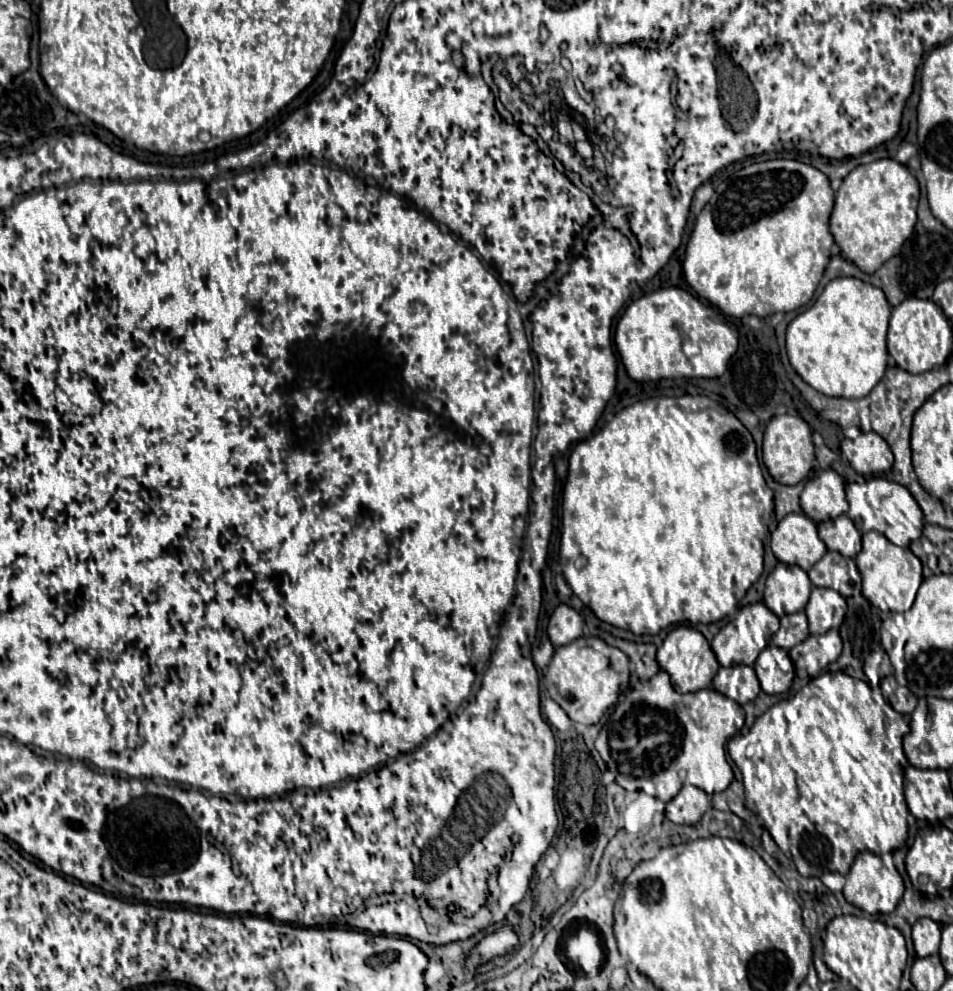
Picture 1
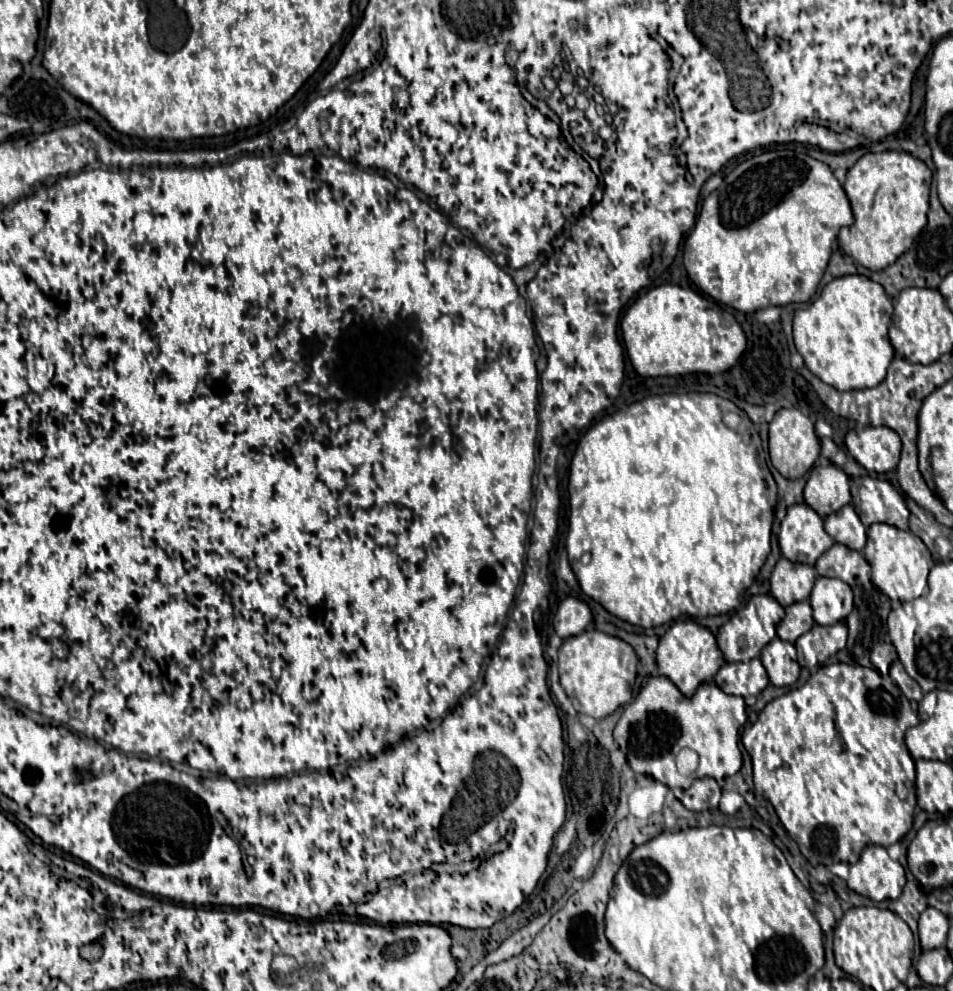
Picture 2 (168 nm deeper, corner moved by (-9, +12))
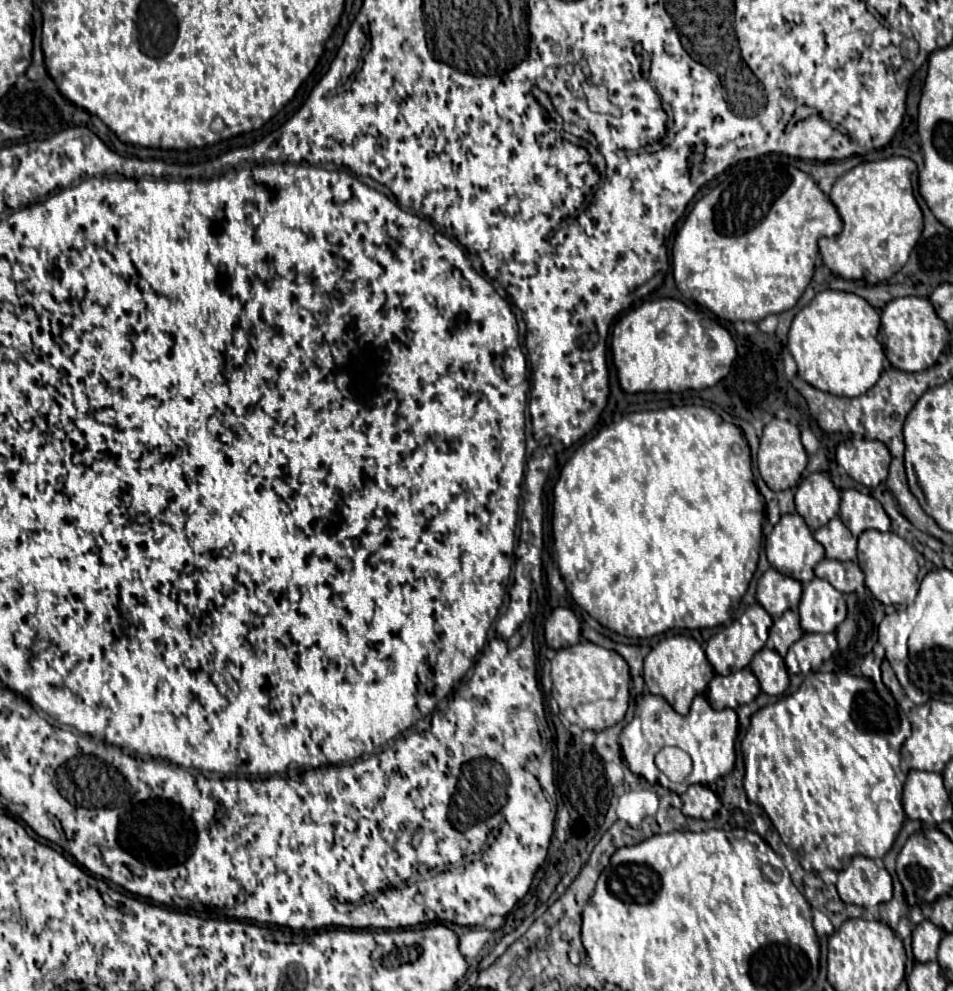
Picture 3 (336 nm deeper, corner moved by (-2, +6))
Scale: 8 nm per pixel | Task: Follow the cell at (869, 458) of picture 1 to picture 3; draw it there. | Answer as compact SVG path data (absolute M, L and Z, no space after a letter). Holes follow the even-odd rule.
M852 438L836 448L836 462L862 486L876 488L888 476L890 452L878 440Z

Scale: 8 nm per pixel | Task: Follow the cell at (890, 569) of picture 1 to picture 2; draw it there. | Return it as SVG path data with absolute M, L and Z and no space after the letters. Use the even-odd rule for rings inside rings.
M873 524L867 528L867 546L865 558L871 564L871 582L887 594L893 602L915 600L927 588L929 574L929 554L927 546L913 534L899 530L889 524Z

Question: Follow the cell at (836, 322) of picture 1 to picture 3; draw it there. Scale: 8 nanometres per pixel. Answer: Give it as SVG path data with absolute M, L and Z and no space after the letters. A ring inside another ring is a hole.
M824 290L818 292L808 306L804 306L796 318L792 320L790 334L788 334L788 350L798 366L798 376L804 378L810 386L836 394L836 396L860 396L868 388L872 388L884 366L884 350L878 342L876 334L880 328L880 316L878 312L860 296L836 292L836 290Z

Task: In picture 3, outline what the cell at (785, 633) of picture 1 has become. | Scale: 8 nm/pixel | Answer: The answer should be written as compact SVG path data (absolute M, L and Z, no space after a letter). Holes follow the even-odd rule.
M786 610L780 618L774 620L765 646L771 650L775 650L784 658L790 644L794 644L802 634L804 634L804 632L802 632L802 628L800 628L798 612Z

